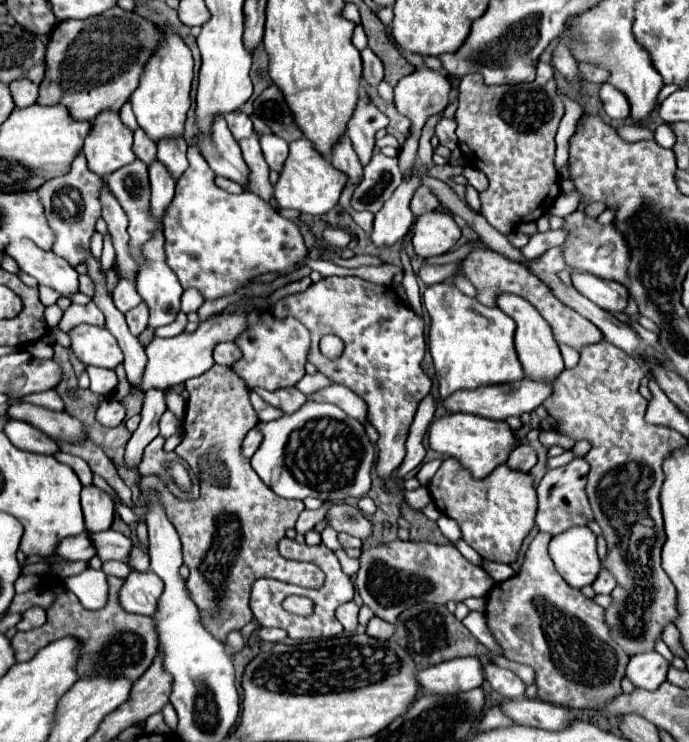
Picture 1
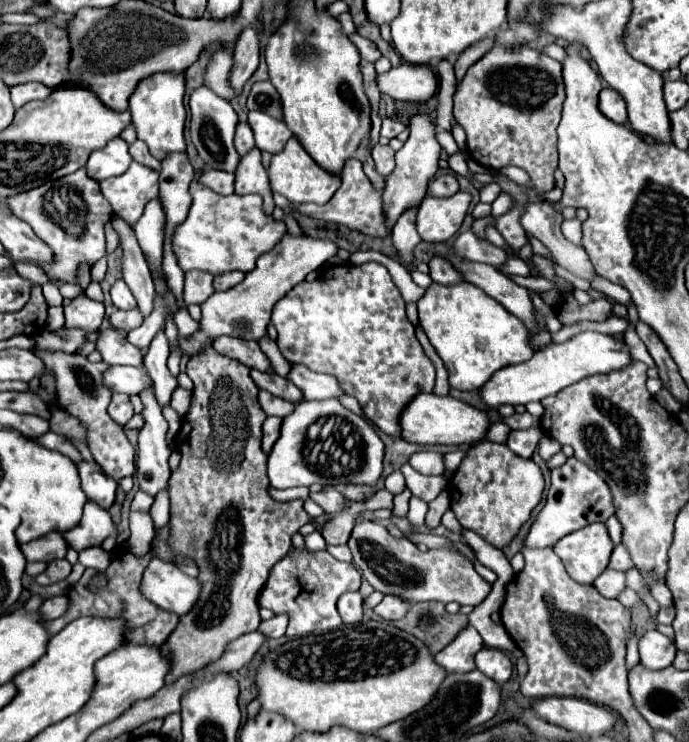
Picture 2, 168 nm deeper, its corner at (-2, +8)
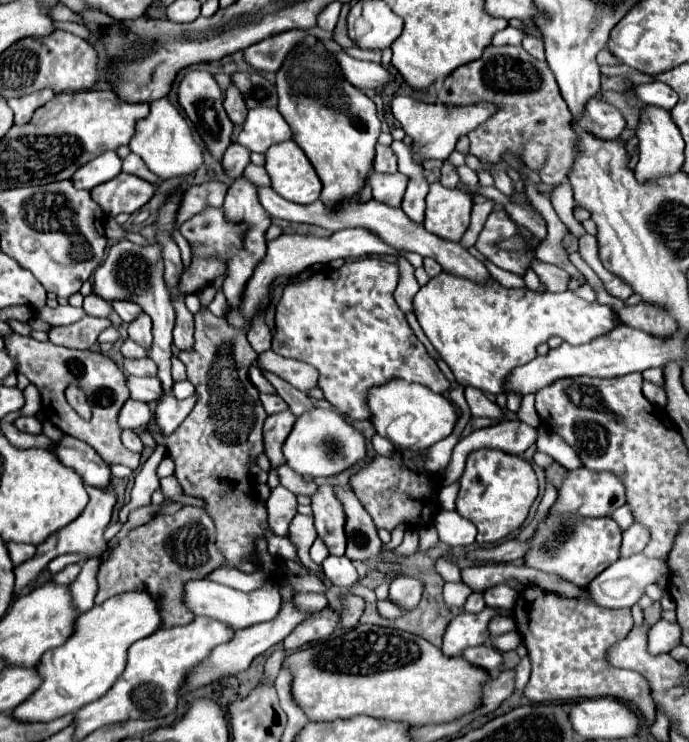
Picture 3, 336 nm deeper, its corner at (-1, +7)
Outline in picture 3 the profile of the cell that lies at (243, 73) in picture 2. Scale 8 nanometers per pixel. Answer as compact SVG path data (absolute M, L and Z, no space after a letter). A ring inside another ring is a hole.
M230 83L226 89L226 99L224 99L224 109L228 113L228 117L232 119L232 123L242 123L246 117L246 103L240 95L240 91Z

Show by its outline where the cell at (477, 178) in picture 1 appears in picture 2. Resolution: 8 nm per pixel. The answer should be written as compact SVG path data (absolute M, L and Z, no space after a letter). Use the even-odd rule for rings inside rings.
M485 184L485 186L481 188L481 202L491 204L491 202L499 196L499 192L501 192L499 184Z

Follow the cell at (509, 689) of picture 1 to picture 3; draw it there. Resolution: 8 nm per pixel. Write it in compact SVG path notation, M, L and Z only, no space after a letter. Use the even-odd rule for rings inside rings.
M478 645L478 647L468 647L464 651L464 659L470 663L470 665L476 665L476 667L482 667L484 671L488 673L498 673L504 665L504 659L500 655L500 651L496 651L492 645Z

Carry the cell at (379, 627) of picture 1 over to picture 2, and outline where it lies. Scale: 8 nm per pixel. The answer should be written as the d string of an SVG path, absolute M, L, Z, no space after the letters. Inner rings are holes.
M387 594L381 604L377 604L373 610L385 618L385 620L399 620L403 618L407 612L409 612L411 604L407 600L403 600L401 596L393 596L393 594Z

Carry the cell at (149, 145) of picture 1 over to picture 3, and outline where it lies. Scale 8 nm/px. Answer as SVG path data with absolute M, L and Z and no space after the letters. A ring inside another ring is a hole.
M130 153L130 155L124 159L124 163L122 163L122 171L132 173L132 175L138 175L138 177L142 177L142 179L154 183L154 185L160 185L160 183L162 183L160 179L156 179L156 175L148 173L148 169L144 169L144 161L140 161L140 157L136 157L134 153Z

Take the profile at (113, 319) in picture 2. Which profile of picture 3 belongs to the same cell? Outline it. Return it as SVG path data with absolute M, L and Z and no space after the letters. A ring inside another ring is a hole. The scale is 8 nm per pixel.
M84 317L78 323L64 325L64 327L52 327L50 331L50 341L54 345L70 347L70 349L90 349L98 335L108 329L112 323L110 319L100 319L100 317Z

